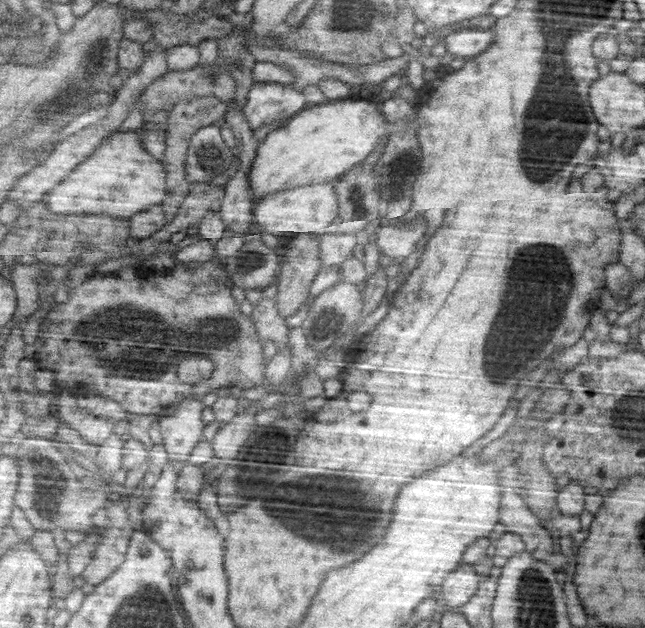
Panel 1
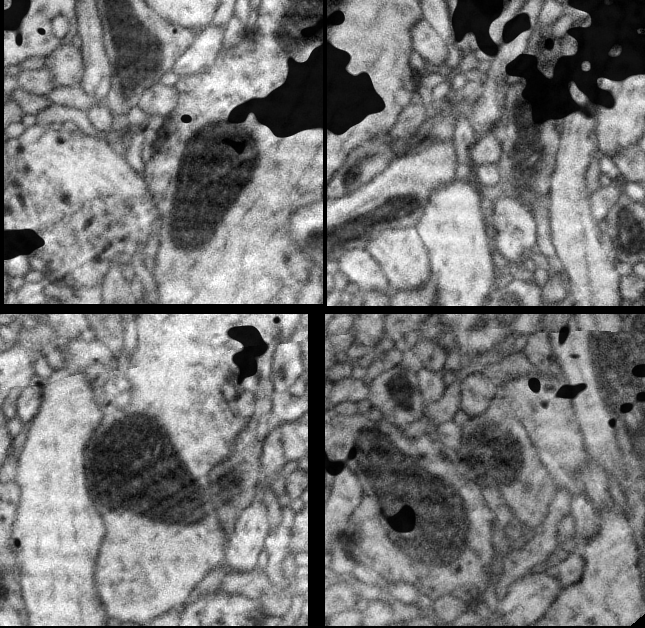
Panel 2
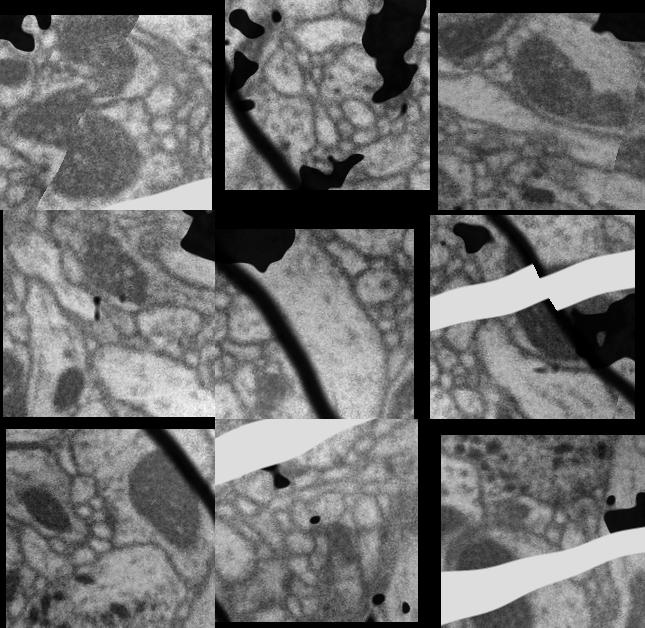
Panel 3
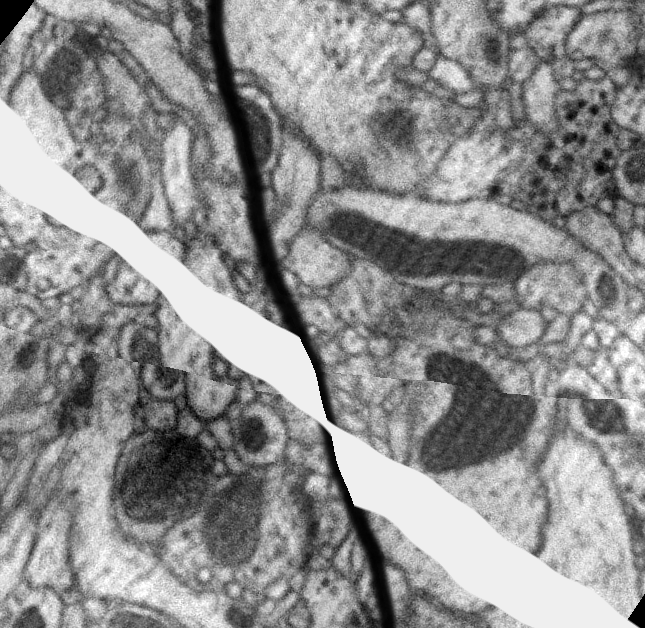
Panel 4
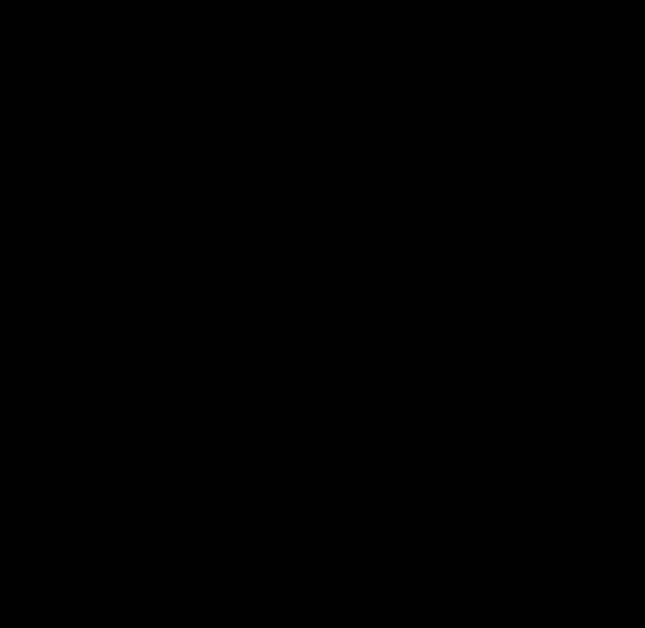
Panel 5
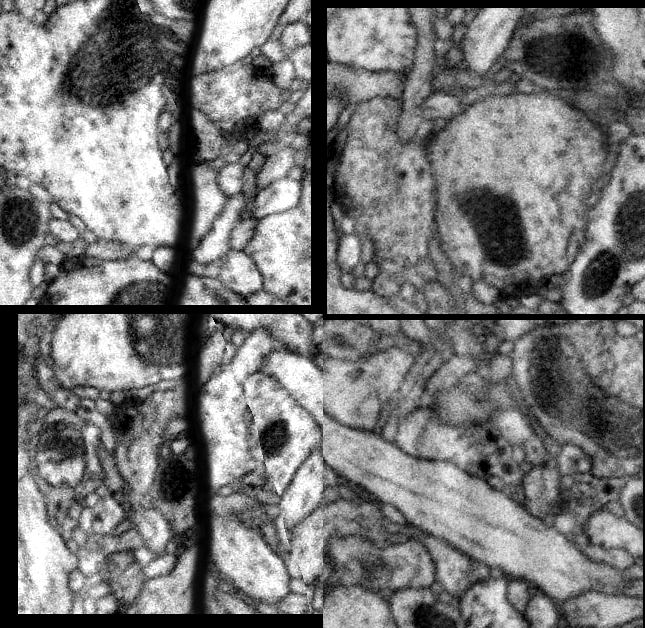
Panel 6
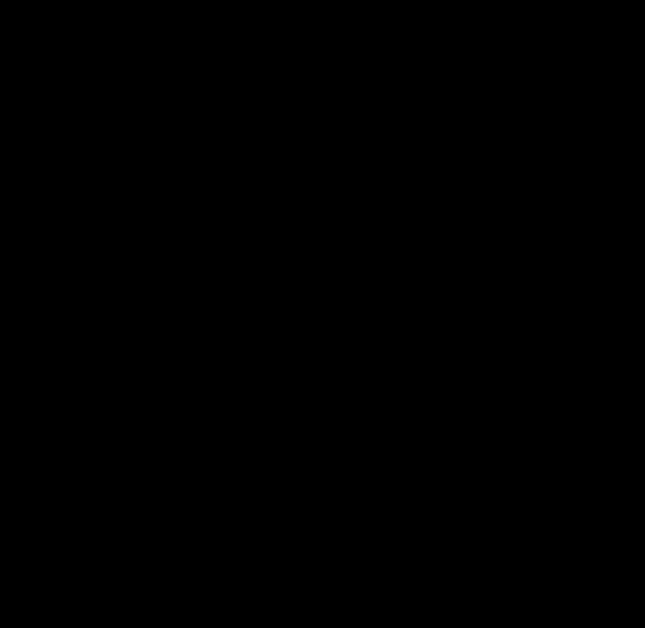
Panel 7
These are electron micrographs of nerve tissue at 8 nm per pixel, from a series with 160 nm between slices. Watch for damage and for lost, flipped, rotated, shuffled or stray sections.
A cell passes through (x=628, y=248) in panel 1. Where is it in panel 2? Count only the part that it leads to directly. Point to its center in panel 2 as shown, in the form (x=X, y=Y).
(x=200, y=55)

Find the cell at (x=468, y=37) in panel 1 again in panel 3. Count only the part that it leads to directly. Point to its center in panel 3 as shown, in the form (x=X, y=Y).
(x=371, y=289)

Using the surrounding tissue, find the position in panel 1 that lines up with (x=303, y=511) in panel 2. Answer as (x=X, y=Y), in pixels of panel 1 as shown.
(x=205, y=412)

